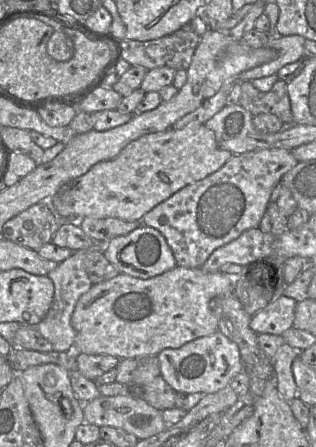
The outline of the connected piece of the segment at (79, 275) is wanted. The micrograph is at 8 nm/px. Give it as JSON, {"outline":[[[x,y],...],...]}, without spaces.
{"outline":[[[76,250],[57,267],[50,271],[47,276],[54,283],[54,298],[47,315],[37,324],[37,329],[53,346],[53,351],[73,351],[76,331],[72,327],[71,317],[78,299],[92,286],[85,271],[85,256],[87,250]]]}

